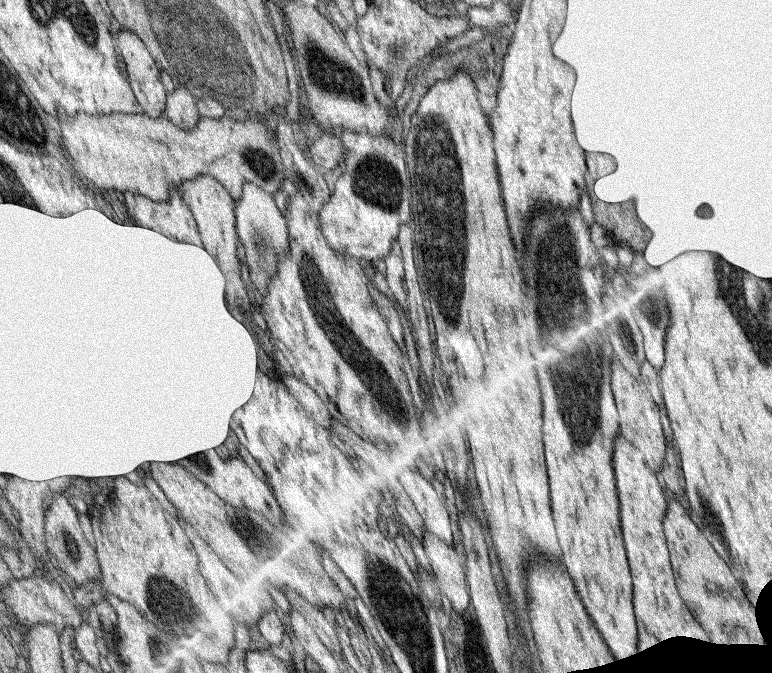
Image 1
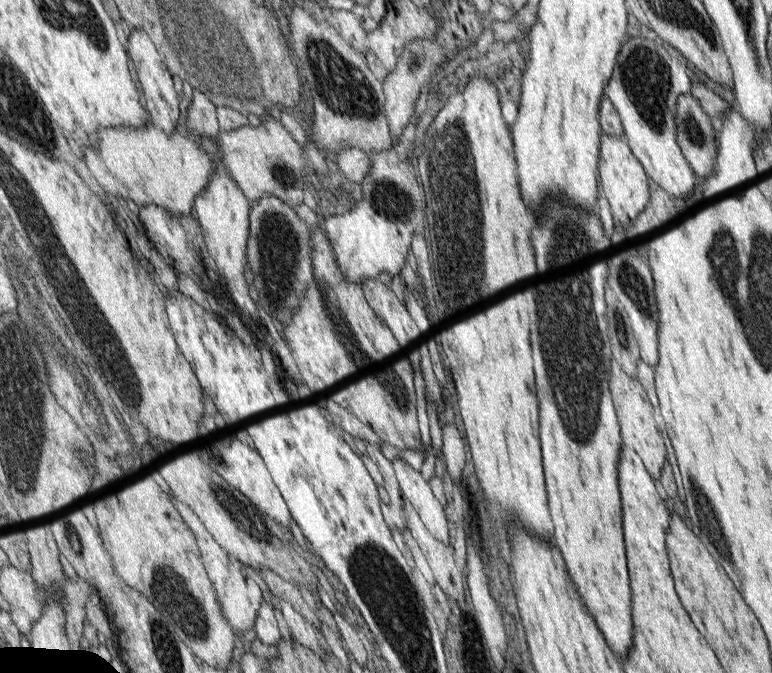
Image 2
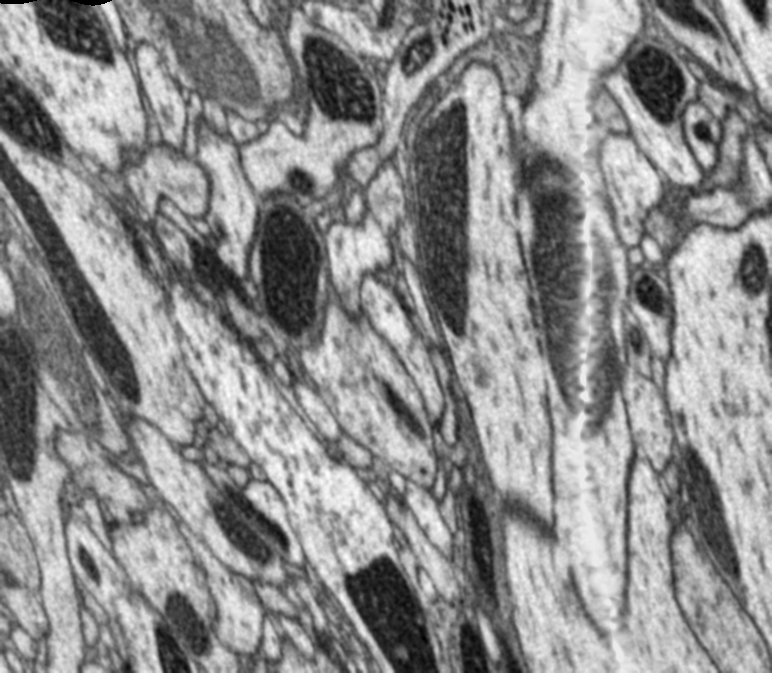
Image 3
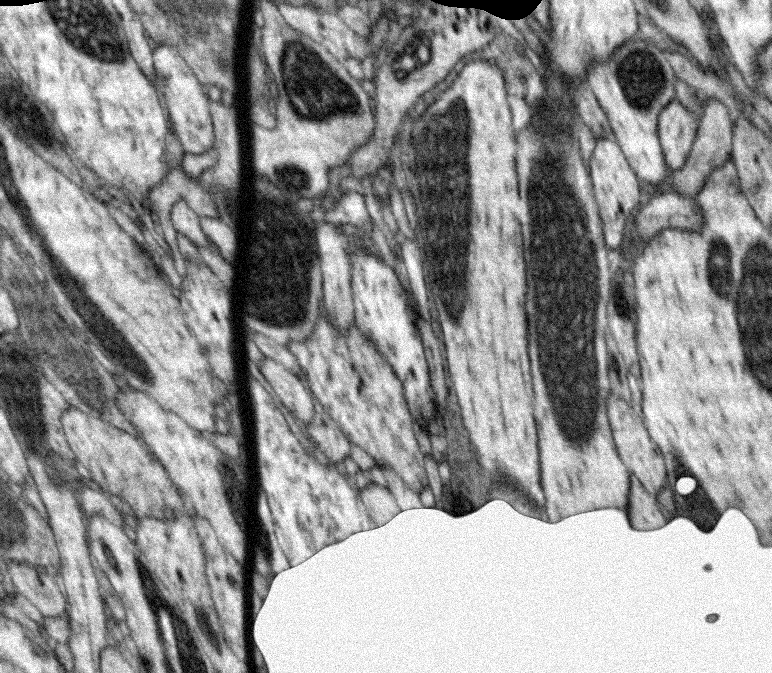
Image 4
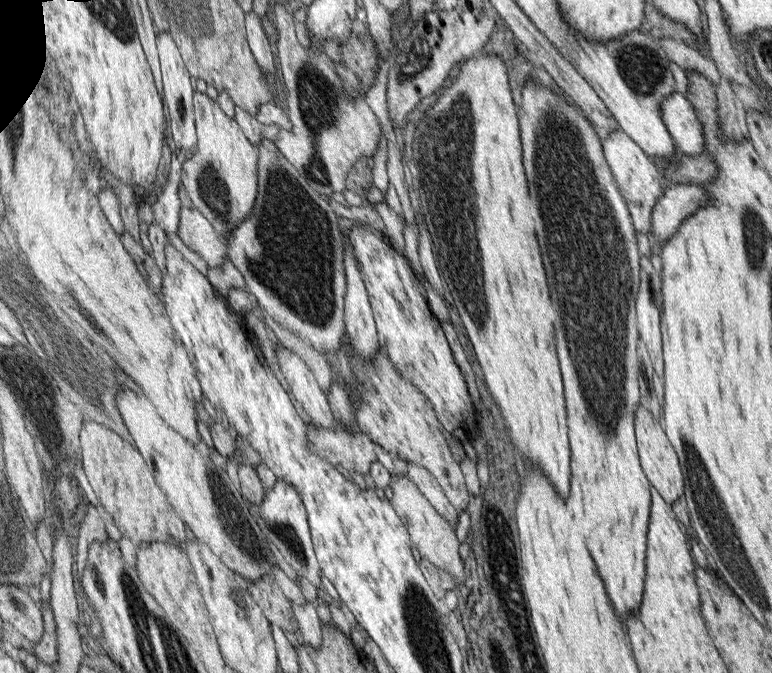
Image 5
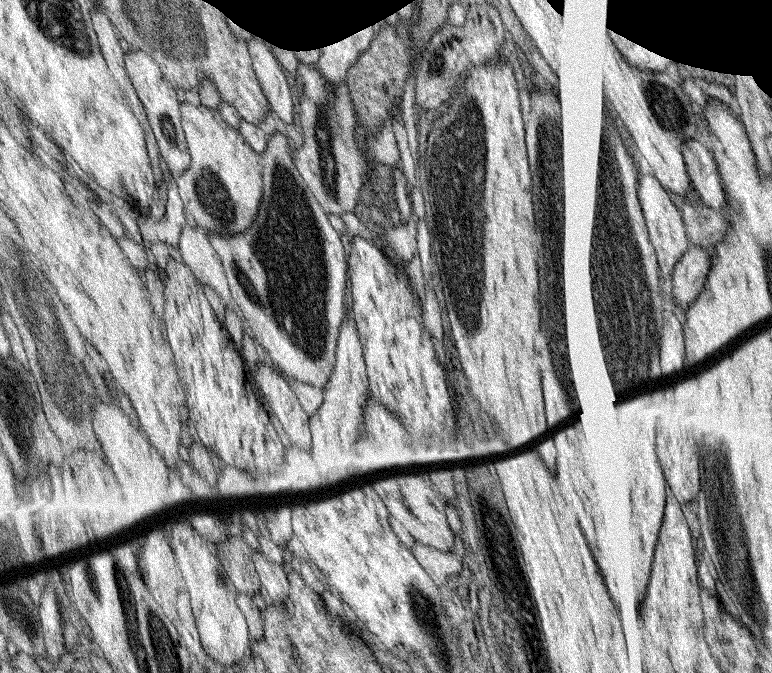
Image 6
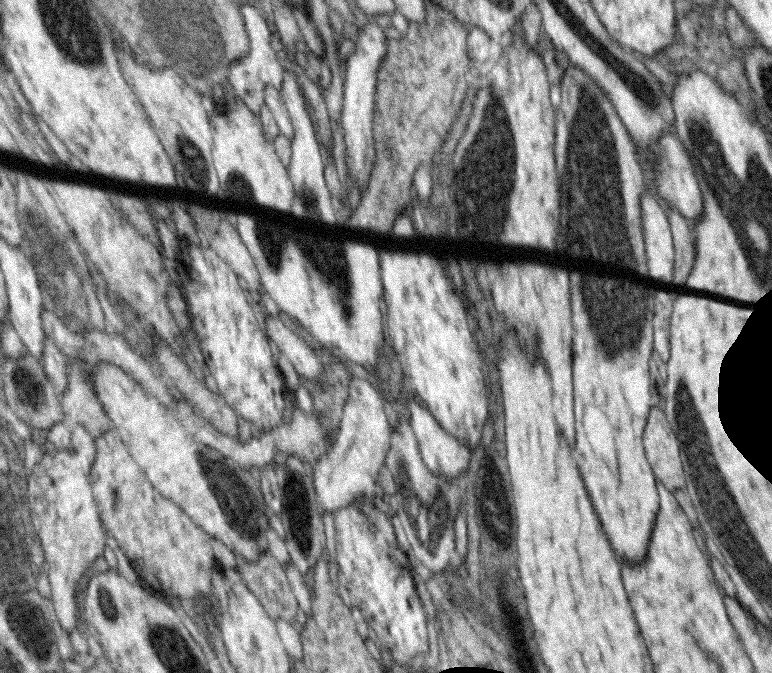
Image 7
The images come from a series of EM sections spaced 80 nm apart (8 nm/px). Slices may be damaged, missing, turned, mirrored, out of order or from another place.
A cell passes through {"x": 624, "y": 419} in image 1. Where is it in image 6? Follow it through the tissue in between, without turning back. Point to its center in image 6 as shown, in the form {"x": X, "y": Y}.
{"x": 677, "y": 460}

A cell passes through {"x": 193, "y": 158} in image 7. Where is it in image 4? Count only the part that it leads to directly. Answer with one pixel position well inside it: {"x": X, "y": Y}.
{"x": 192, "y": 113}

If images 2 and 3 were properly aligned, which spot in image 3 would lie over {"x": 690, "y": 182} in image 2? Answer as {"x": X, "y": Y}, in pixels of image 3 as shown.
{"x": 700, "y": 173}

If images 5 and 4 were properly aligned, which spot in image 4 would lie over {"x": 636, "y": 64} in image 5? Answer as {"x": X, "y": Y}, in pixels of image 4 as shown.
{"x": 638, "y": 78}

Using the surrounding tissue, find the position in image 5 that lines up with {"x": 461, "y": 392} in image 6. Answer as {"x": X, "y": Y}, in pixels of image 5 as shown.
{"x": 487, "y": 387}

